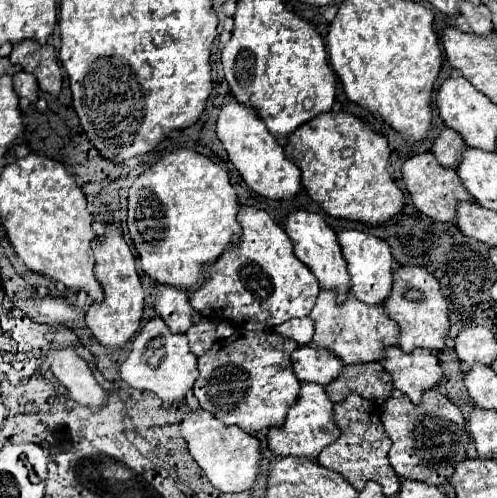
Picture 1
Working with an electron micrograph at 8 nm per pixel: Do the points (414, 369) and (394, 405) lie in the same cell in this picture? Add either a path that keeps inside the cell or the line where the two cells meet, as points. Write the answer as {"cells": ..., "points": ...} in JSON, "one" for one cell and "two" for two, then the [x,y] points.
{"cells":"two","points":[[396,391],[402,392],[404,393],[404,395],[408,395],[410,401],[413,401],[416,405],[419,405],[421,403],[424,391],[436,387]]}

